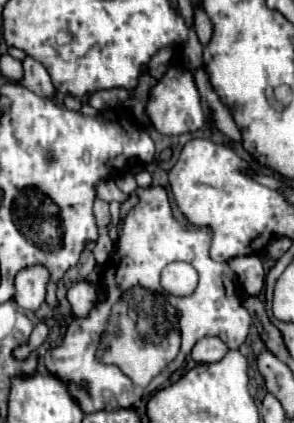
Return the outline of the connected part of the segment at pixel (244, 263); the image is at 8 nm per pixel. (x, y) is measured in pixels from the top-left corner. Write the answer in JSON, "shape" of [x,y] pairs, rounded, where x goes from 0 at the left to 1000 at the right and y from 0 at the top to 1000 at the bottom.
{"shape":[[[827,605],[827,610],[786,610],[772,619],[786,629],[786,638],[799,638],[827,686],[854,700],[874,700],[895,681],[895,662],[901,662],[901,638],[888,624],[881,605]]]}

